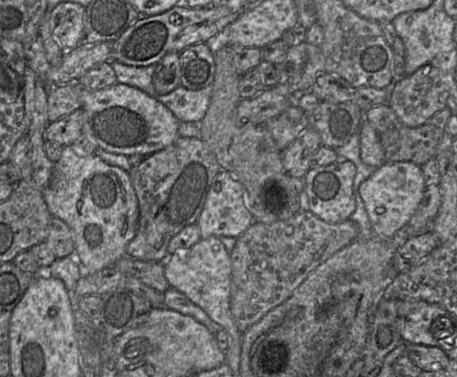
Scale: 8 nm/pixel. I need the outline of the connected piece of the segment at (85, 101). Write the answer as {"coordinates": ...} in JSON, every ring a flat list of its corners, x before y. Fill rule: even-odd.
{"coordinates":[[119,82,101,90,90,90,82,87,81,100,83,111,82,134,98,147,110,153,128,157,137,154,148,156,170,146,179,137,180,121,174,113,157,99,138,88]]}

